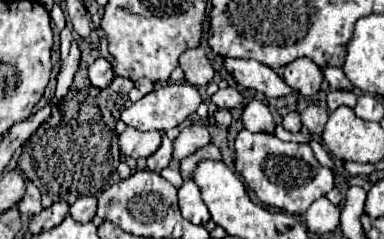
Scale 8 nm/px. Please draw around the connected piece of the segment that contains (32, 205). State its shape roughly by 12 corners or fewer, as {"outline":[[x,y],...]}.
{"outline":[[26,180],[26,194],[18,204],[20,214],[42,212],[40,190]]}

